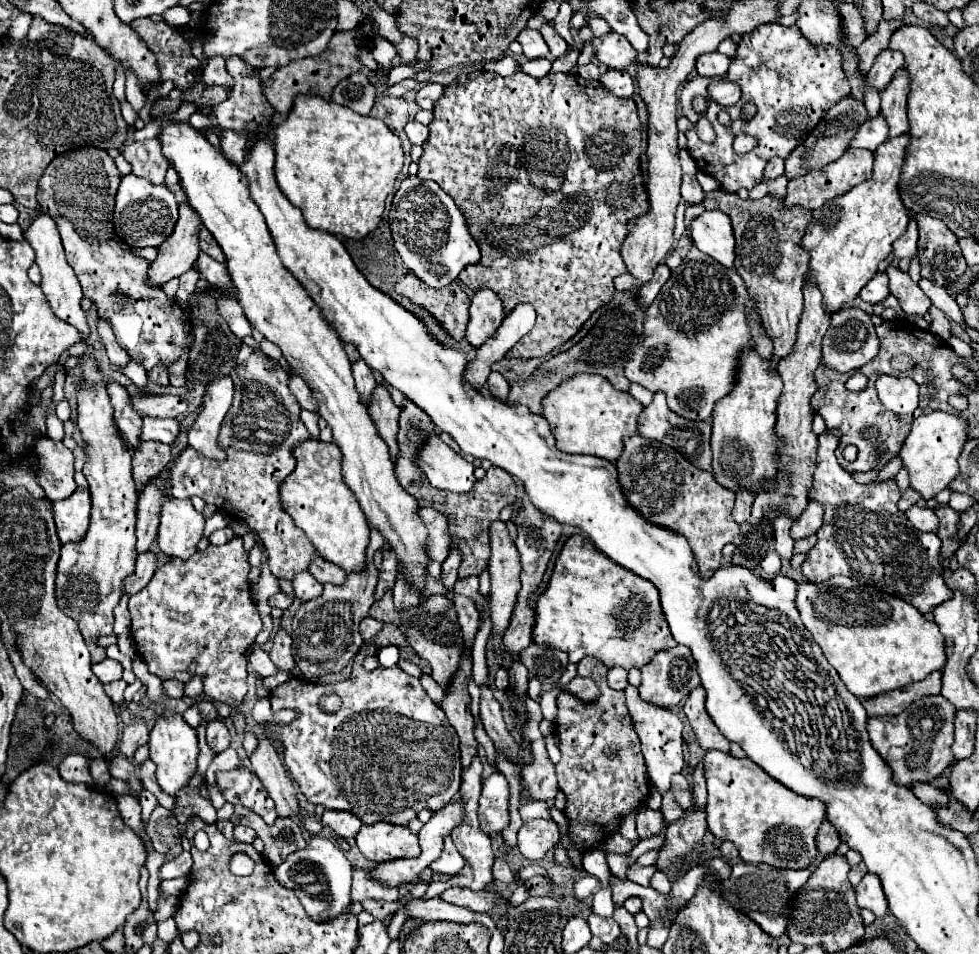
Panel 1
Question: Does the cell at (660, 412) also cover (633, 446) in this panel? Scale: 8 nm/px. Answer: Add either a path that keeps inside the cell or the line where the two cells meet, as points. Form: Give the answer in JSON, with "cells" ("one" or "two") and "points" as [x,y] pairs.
{"cells":"two","points":[[638,434],[653,440],[658,445],[674,448],[690,463],[693,463],[700,469],[711,471]]}

